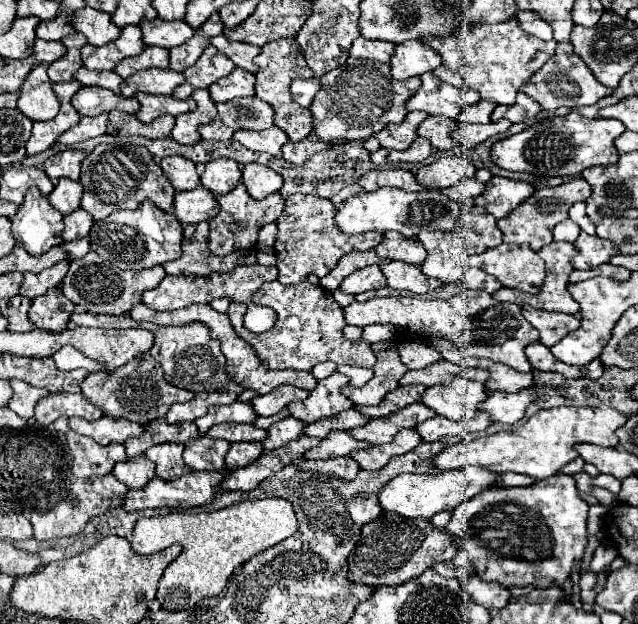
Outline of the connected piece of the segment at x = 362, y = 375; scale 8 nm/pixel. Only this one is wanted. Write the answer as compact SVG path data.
M339 365L338 371L350 379L350 385L356 387L364 386L373 377L372 369Z

